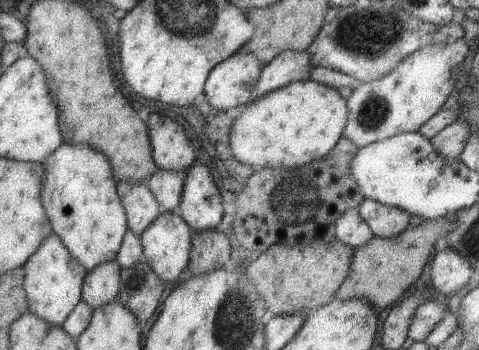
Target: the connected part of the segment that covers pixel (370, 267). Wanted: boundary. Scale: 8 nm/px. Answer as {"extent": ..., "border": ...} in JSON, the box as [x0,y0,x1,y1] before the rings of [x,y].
{"extent":[334,216,456,310],"border":[[[451,216],[424,219],[419,225],[409,225],[395,236],[373,236],[365,244],[352,248],[350,269],[334,293],[334,298],[340,301],[367,299],[377,310],[393,304],[419,278],[423,266],[431,256],[431,250],[437,249],[446,234],[453,230],[455,223],[456,220]]]}

